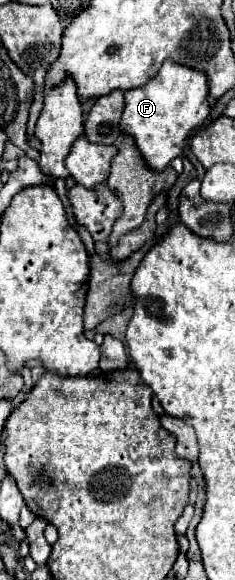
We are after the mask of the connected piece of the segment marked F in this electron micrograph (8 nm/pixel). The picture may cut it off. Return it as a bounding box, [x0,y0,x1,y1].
[121,60,211,172]

